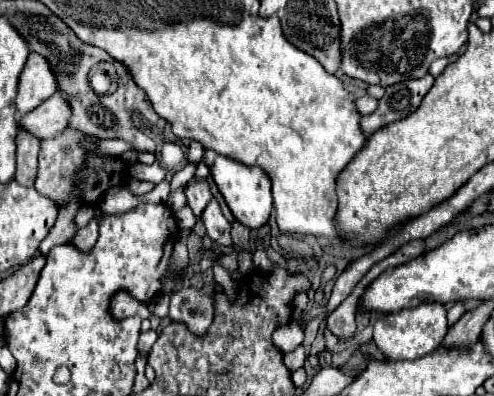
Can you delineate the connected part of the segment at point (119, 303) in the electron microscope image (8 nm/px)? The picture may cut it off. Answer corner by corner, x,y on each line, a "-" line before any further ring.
127,290
117,292
111,298
111,316
117,320
129,318
129,316
139,316
139,318
149,318
151,312
147,308
145,302
139,302
137,298
133,298

